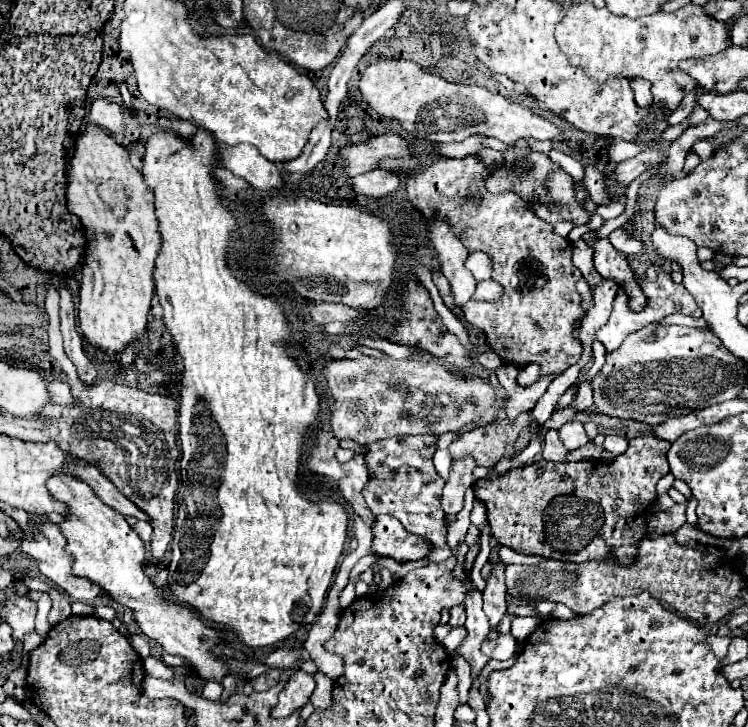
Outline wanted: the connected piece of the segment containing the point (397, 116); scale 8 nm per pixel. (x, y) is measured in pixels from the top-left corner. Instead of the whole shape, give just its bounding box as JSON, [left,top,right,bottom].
[358,60,562,144]

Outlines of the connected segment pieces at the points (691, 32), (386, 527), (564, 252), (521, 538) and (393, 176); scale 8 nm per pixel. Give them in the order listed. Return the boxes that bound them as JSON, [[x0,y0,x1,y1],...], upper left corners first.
[[556,2,728,112],[372,514,430,562],[406,150,584,376],[474,436,670,566],[350,170,400,198]]

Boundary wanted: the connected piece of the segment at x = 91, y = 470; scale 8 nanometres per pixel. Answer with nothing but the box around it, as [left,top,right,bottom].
[68,466,148,520]

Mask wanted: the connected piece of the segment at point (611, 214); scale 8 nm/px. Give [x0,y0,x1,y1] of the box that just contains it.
[596,202,625,220]

